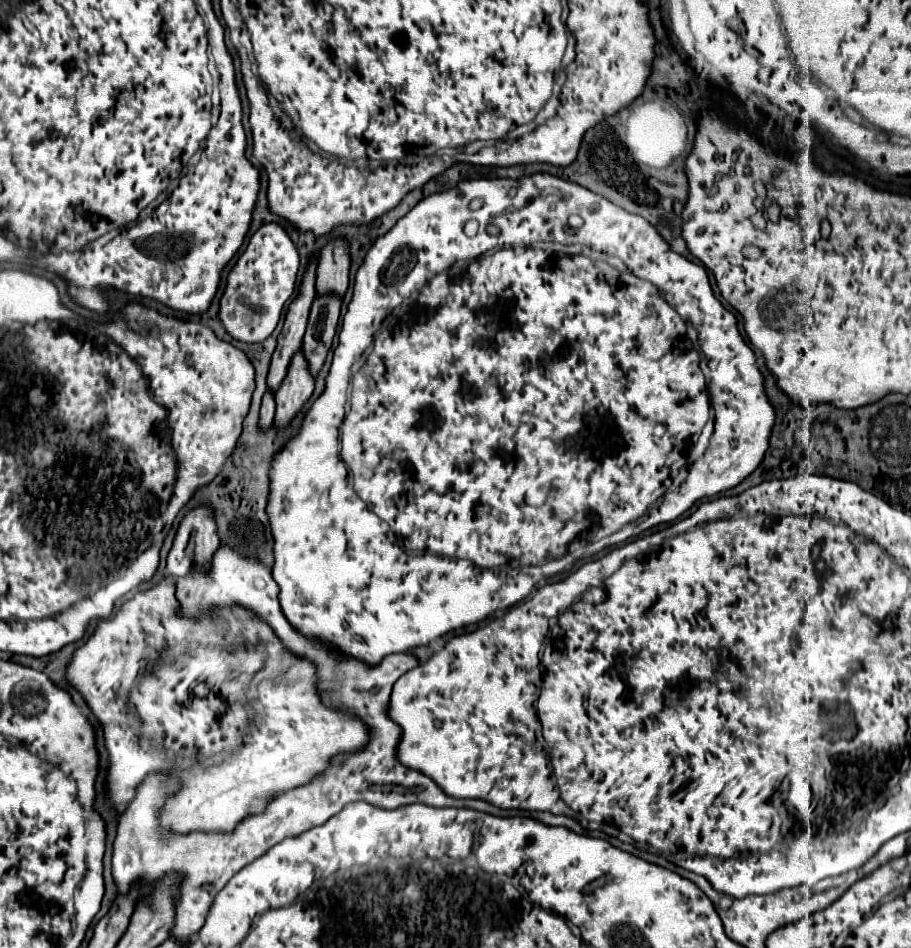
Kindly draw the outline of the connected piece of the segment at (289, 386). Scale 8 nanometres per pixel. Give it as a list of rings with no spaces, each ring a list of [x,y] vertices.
[[[302,351],[292,357],[292,365],[288,369],[288,377],[276,391],[276,417],[274,425],[278,429],[284,429],[304,407],[304,403],[312,397],[314,393],[314,379],[308,373],[308,363],[304,361]]]

